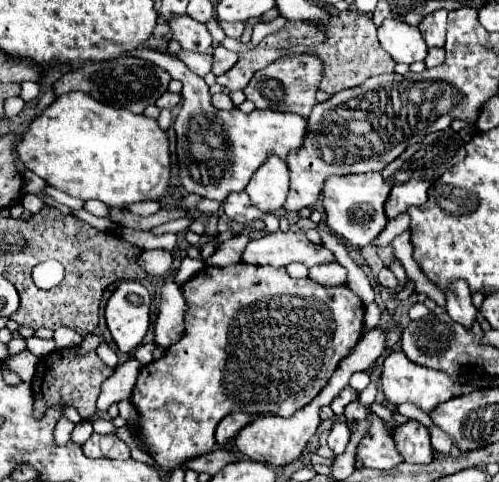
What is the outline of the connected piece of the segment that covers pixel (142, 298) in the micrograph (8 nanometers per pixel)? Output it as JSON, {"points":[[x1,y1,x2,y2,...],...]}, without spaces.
{"points":[[122,282,106,304,106,324,120,352,136,350,150,326,150,292,140,282]]}

